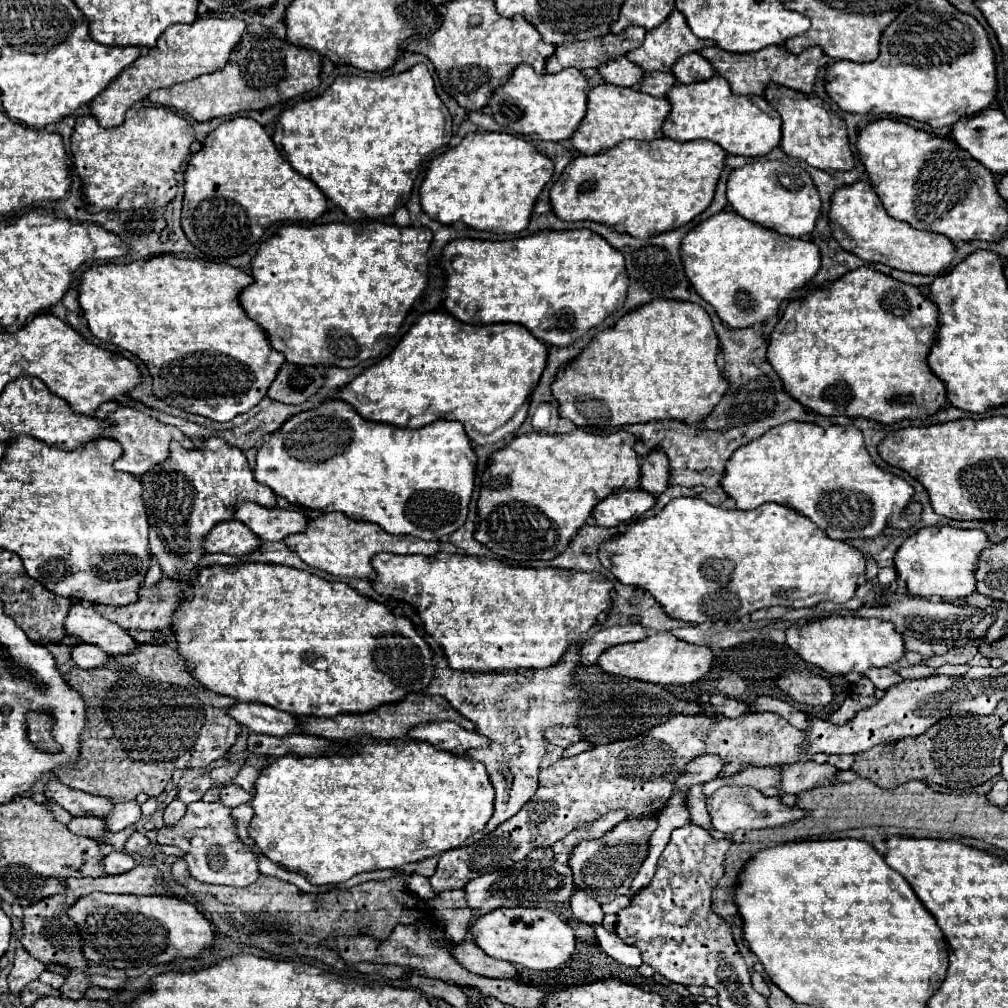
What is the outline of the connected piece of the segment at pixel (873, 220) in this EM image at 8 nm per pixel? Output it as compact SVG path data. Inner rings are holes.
M859 180L851 186L839 188L831 198L829 224L835 240L865 262L881 262L885 266L913 272L913 274L941 274L945 272L955 256L955 246L941 234L915 230L907 222L899 222L887 216L881 198L867 180Z

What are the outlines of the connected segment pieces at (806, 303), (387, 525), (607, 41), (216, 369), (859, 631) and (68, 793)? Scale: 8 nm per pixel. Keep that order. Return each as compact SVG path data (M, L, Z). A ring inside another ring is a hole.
M857 268L843 280L815 290L803 302L789 304L769 338L767 358L787 392L817 414L863 416L881 424L895 424L905 418L925 422L947 406L945 384L927 366L937 332L937 316L937 306L915 286L871 268Z
M327 400L313 410L295 414L291 420L287 420L287 424L283 424L283 428L279 428L279 432L275 432L269 440L265 440L265 444L257 452L255 480L259 484L269 486L277 496L283 496L293 506L305 506L305 508L321 510L321 512L343 512L351 520L375 522L391 534L411 534L421 540L441 540L443 536L449 536L451 532L459 530L467 520L467 506L471 502L471 494L473 494L473 486L475 486L475 466L477 466L477 456L473 452L471 440L465 434L463 424L459 424L459 422L433 422L419 430L405 430L405 428L401 430L401 428L393 428L389 424L369 422L369 420L361 418L353 410L353 406L349 406L343 400Z
M629 26L619 36L607 34L599 40L585 40L585 42L571 42L557 46L555 54L547 58L547 72L555 74L563 68L599 68L607 60L613 60L617 54L627 54L643 44L645 30L639 26Z
M153 256L145 262L139 260L123 266L101 264L89 268L79 282L79 304L93 336L141 358L153 376L153 392L157 398L173 400L173 406L185 412L207 416L217 422L229 422L237 414L255 408L267 396L271 382L285 362L285 356L271 348L267 334L239 304L243 288L251 284L251 274L225 262Z
M829 616L801 628L793 626L787 630L787 644L809 664L829 672L829 674L849 674L867 672L871 668L883 668L899 662L905 656L905 642L895 626L887 620L863 620L863 618L839 618Z
M49 782L45 790L47 798L53 798L73 816L97 816L105 818L113 808L115 802L107 796L93 796L81 790L73 790L61 782Z

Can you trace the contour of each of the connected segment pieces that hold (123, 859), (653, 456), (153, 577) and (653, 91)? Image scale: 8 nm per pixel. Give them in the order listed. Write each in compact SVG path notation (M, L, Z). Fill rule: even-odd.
M111 852L109 856L105 856L103 860L103 866L105 866L105 872L107 874L121 874L121 872L127 872L135 866L135 858L125 854L125 852Z
M651 450L643 458L641 488L647 490L653 496L659 496L659 494L663 494L669 488L669 478L671 478L669 458L661 450Z
M153 558L153 562L151 562L151 568L149 568L147 576L145 576L145 586L157 586L157 584L161 582L161 576L163 576L163 572L161 572L161 568L159 568L157 560Z
M645 72L643 82L637 86L641 92L651 96L667 96L667 92L677 84L671 72Z

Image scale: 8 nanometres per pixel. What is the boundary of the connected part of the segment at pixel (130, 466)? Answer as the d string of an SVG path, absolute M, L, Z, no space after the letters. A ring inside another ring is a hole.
M119 406L111 414L111 418L115 420L115 424L113 424L109 436L115 438L123 446L123 456L113 464L115 470L123 470L123 472L129 472L129 474L135 474L135 476L143 476L153 466L163 464L169 458L169 444L171 444L171 440L177 440L183 448L195 448L193 440L189 436L185 436L179 428L161 424L159 420L155 420L151 416L145 416L143 412L135 410L135 408Z

